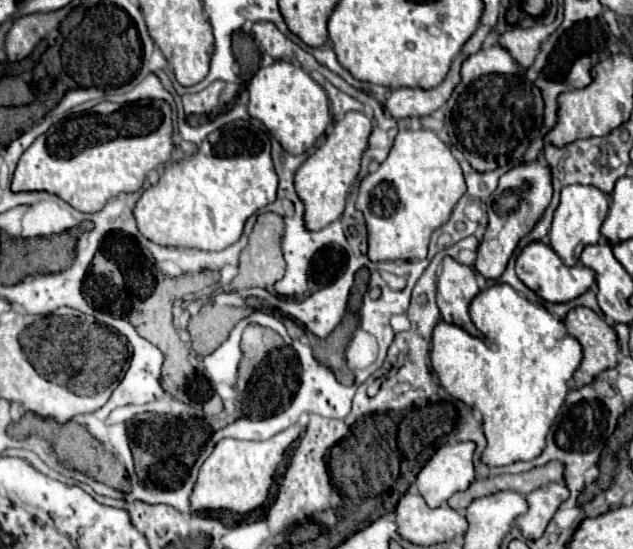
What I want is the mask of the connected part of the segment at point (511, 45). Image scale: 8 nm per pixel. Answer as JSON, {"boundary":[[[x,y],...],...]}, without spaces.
{"boundary":[[[549,24],[549,26],[531,26],[531,28],[509,28],[501,38],[499,38],[499,44],[505,46],[511,56],[523,66],[523,68],[529,68],[539,50],[541,50],[541,44],[555,32],[555,24]]]}

